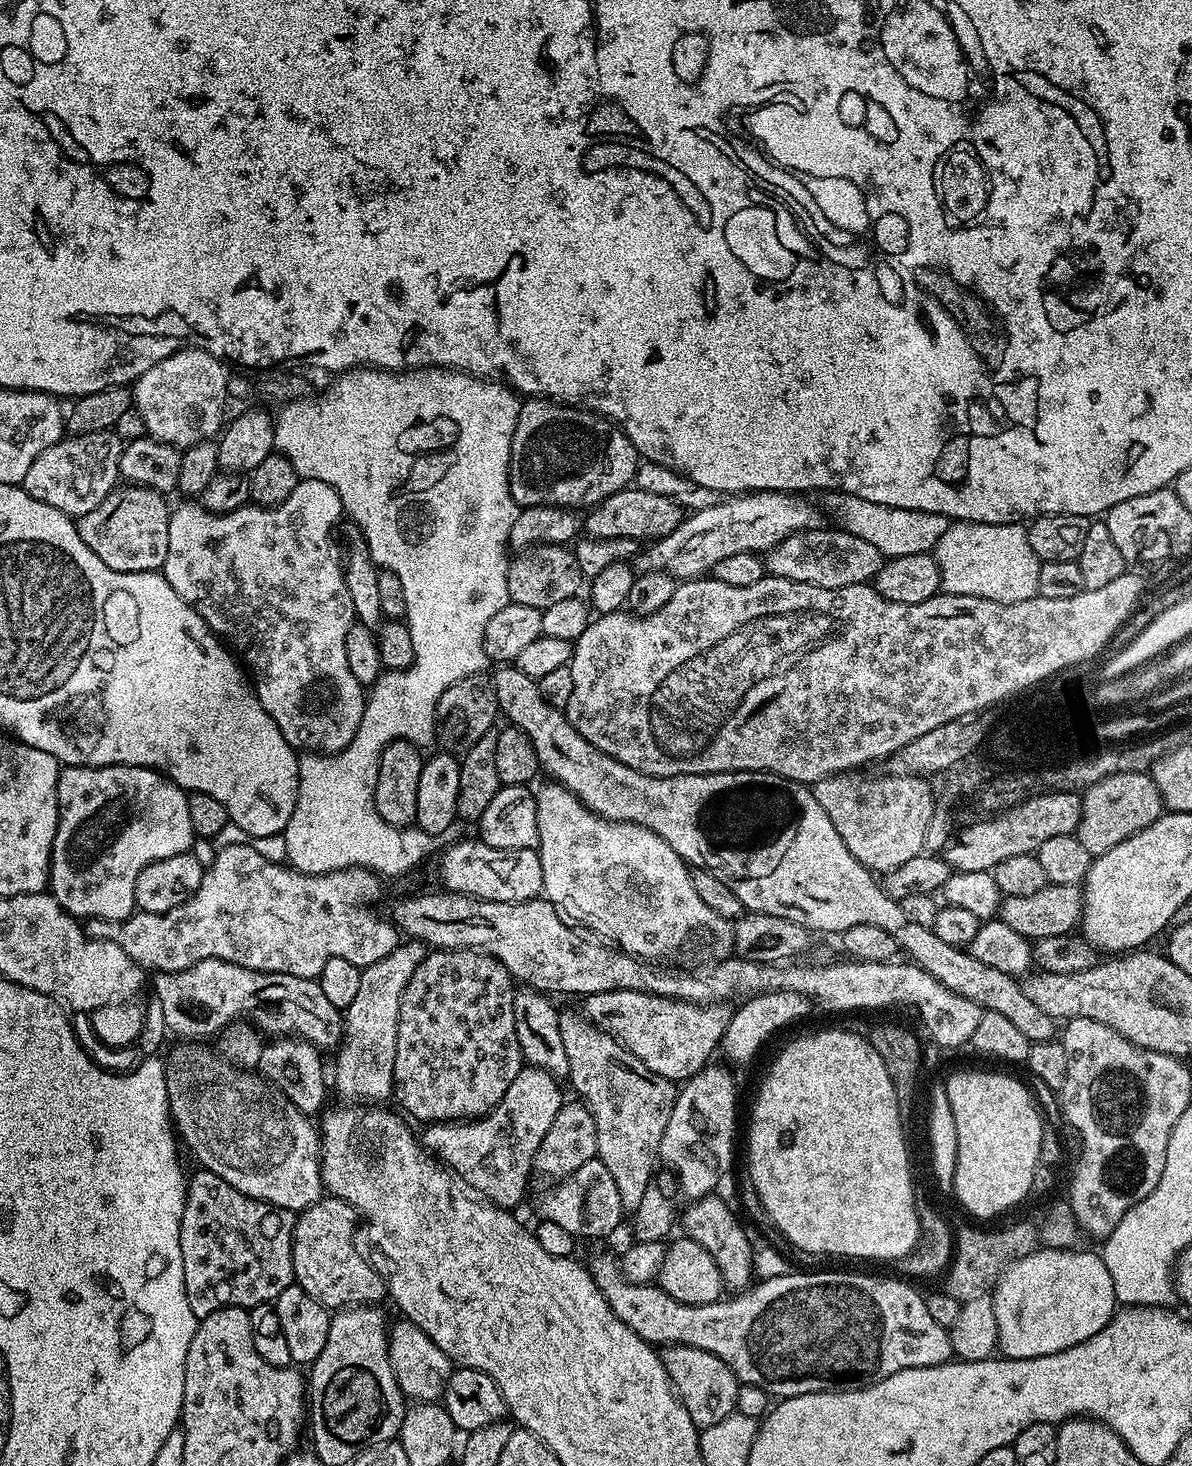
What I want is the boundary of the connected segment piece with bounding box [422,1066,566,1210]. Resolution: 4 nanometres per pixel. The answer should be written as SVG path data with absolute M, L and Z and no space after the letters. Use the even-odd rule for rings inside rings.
M521 1067L518 1078L510 1082L510 1090L502 1094L502 1102L491 1112L470 1120L432 1122L422 1132L422 1143L444 1167L456 1173L479 1192L484 1199L499 1208L516 1210L524 1200L528 1175L533 1175L532 1163L546 1130L558 1118L558 1110L566 1102L560 1093L561 1081L546 1070Z

